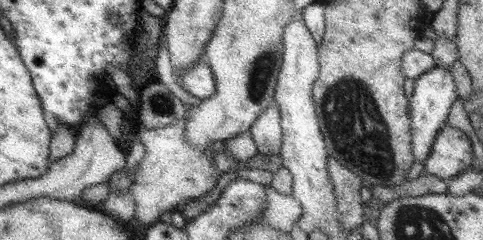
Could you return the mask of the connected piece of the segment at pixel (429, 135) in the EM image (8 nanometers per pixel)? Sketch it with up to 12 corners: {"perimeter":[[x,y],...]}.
{"perimeter":[[434,66],[414,80],[412,155],[421,164],[458,98]]}

